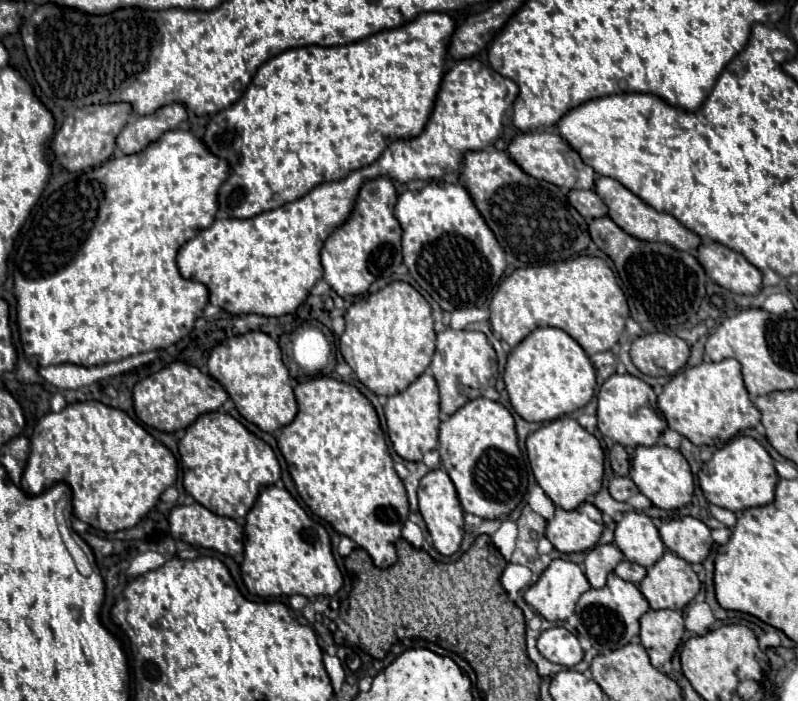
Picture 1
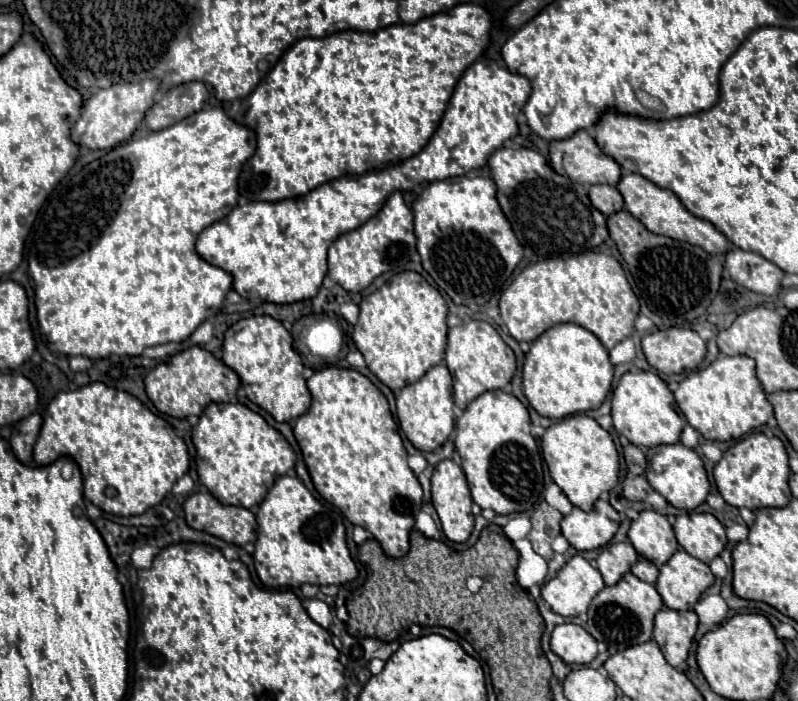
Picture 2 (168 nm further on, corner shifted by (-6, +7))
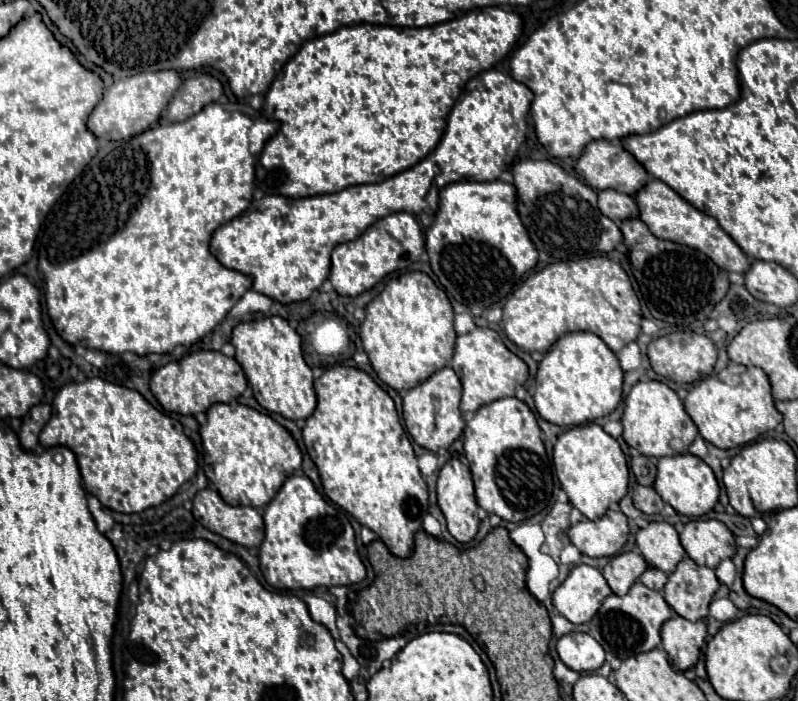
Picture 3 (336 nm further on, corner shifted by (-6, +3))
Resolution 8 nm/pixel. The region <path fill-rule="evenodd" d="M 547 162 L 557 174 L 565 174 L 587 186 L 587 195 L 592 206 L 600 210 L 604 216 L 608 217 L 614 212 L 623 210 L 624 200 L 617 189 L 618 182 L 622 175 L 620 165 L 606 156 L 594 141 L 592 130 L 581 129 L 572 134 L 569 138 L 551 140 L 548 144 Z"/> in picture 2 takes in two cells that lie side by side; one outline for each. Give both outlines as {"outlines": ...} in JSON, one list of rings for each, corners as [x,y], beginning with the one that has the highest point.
{"outlines":[[[[589,129],[577,130],[569,138],[549,141],[547,162],[557,174],[565,174],[585,186],[610,184],[610,186],[617,187],[622,175],[620,165],[600,150],[594,141],[592,130]]],[[[610,184],[589,185],[587,186],[587,195],[592,206],[600,210],[606,217],[623,210],[624,200],[620,191]]]]}

